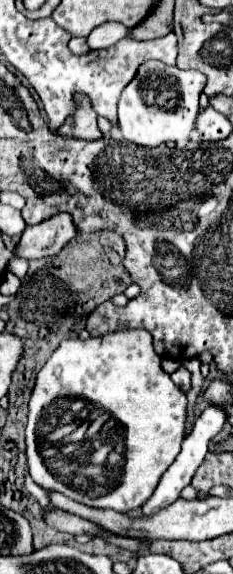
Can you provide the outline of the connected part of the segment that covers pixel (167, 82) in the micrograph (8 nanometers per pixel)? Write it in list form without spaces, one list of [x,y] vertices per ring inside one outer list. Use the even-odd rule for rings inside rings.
[[[159,61],[143,63],[119,99],[117,123],[123,139],[139,147],[157,147],[165,141],[187,141],[195,127],[203,85],[205,75],[199,71],[181,71],[179,67],[167,67]]]

